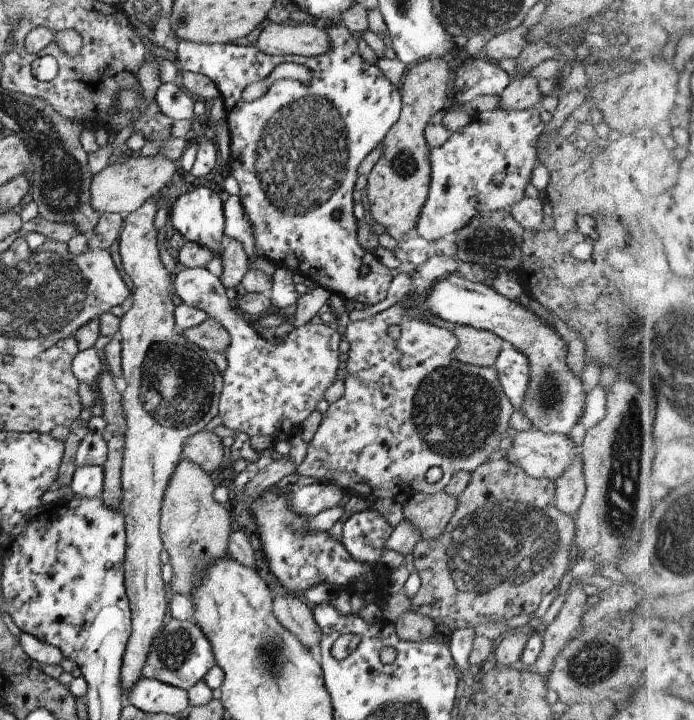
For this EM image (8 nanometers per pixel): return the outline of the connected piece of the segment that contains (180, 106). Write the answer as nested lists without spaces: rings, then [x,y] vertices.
[[[178,82],[162,83],[155,94],[155,99],[161,112],[169,117],[196,118],[193,111],[194,102]]]

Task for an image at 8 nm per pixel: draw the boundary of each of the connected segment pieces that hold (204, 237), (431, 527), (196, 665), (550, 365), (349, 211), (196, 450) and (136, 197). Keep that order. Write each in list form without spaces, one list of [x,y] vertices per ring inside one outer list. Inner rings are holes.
[[[196,187],[194,190],[181,195],[170,206],[169,217],[171,218],[170,227],[173,232],[180,232],[186,240],[199,244],[209,251],[216,253],[221,258],[223,252],[223,245],[221,244],[225,234],[225,212],[224,212],[224,195],[218,194],[208,187]]]
[[[445,489],[426,494],[416,493],[403,506],[403,518],[408,519],[423,536],[433,539],[446,530],[457,507],[457,498]]]
[[[169,616],[165,625],[157,632],[156,638],[153,638],[143,666],[143,676],[190,690],[216,664],[211,642],[200,627],[192,619],[179,621]]]
[[[453,274],[439,281],[432,284],[428,299],[420,303],[424,309],[430,310],[423,311],[423,314],[431,312],[458,325],[472,325],[495,332],[523,352],[529,360],[529,383],[521,413],[534,429],[568,435],[584,414],[586,394],[600,382],[601,364],[598,361],[586,363],[579,377],[566,363],[567,341],[562,338],[562,331],[556,331],[554,326],[542,321],[525,303],[510,300],[483,282],[475,283]]]
[[[341,22],[338,24],[326,24],[324,30],[328,33],[330,39],[329,49],[324,54],[315,57],[305,57],[302,55],[280,55],[272,56],[263,53],[258,47],[253,47],[250,44],[244,43],[242,45],[233,45],[228,43],[226,45],[199,45],[198,43],[191,43],[188,41],[177,41],[177,66],[183,71],[192,71],[193,73],[202,73],[208,76],[212,82],[218,87],[222,100],[225,104],[225,112],[227,113],[226,119],[229,128],[231,138],[231,153],[229,155],[230,162],[228,168],[230,174],[234,176],[239,184],[239,197],[242,202],[244,216],[248,219],[250,226],[252,227],[253,237],[255,240],[255,249],[253,254],[261,259],[268,259],[272,261],[276,266],[282,266],[293,270],[294,273],[301,273],[307,279],[308,282],[314,286],[325,288],[332,293],[340,295],[350,305],[354,302],[360,302],[365,306],[371,306],[379,303],[386,298],[387,290],[392,282],[393,276],[391,269],[386,267],[375,251],[369,251],[364,249],[361,245],[358,245],[358,220],[354,217],[353,213],[353,199],[352,193],[354,190],[354,184],[356,178],[358,178],[358,166],[360,162],[374,150],[378,148],[386,134],[392,128],[392,125],[399,119],[402,110],[401,91],[393,84],[383,73],[376,63],[371,64],[368,61],[362,59],[360,53],[358,53],[358,40],[357,36],[354,36]],[[283,62],[294,62],[296,64],[302,64],[310,70],[312,77],[308,84],[303,84],[296,79],[278,79],[274,81],[272,86],[268,88],[267,94],[260,99],[248,103],[242,100],[242,90],[252,84],[252,82],[258,82],[258,80],[264,80],[268,78],[268,75],[278,64]],[[362,266],[368,267],[368,272],[362,274],[360,268]]]
[[[202,429],[184,441],[181,458],[197,464],[216,477],[229,455],[229,451],[222,446],[221,440],[214,430]]]
[[[132,153],[129,159],[112,161],[92,177],[89,190],[92,208],[100,214],[118,213],[123,216],[131,213],[148,198],[159,195],[162,188],[170,184],[175,172],[177,170],[174,161],[162,154],[142,157],[139,153]]]

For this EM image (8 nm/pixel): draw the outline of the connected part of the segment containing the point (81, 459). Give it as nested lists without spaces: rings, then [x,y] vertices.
[[[92,416],[89,420],[88,434],[82,439],[75,454],[77,468],[82,465],[100,465],[107,461],[108,447],[104,438],[107,422],[105,418]]]

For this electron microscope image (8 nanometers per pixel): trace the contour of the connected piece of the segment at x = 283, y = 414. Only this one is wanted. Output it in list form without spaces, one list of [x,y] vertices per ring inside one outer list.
[[[179,267],[173,279],[175,294],[181,298],[182,303],[203,310],[210,319],[216,319],[230,333],[231,343],[225,354],[228,364],[219,402],[219,416],[223,425],[238,433],[246,433],[249,437],[266,435],[271,436],[273,442],[289,440],[298,432],[302,421],[316,410],[316,405],[324,398],[324,392],[336,380],[336,370],[342,359],[338,351],[341,334],[327,323],[307,323],[293,329],[292,334],[286,336],[284,344],[277,345],[276,342],[268,342],[268,338],[260,337],[254,326],[242,319],[233,306],[232,292],[206,267]]]

